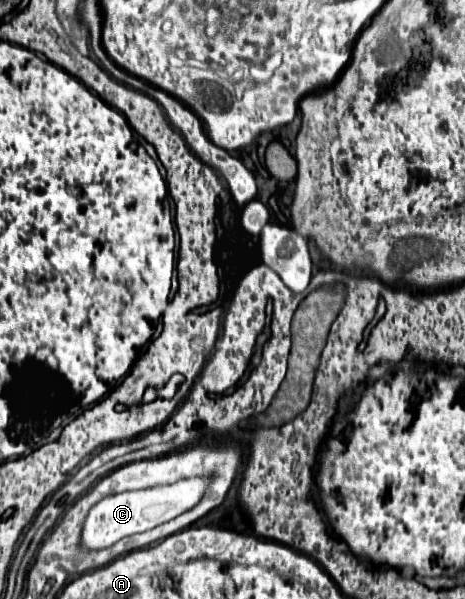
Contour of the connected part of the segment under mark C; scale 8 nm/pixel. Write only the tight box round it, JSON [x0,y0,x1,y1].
[81,476,213,552]

